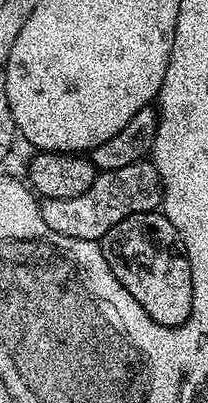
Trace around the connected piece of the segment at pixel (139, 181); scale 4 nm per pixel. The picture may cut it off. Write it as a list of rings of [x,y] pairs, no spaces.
[[[144,159],[118,170],[98,172],[95,183],[91,183],[91,187],[83,195],[75,199],[44,199],[39,208],[43,223],[47,223],[51,231],[67,235],[71,239],[100,242],[101,238],[107,235],[107,231],[115,227],[115,223],[136,213],[160,210],[162,205],[161,176],[152,160]]]

